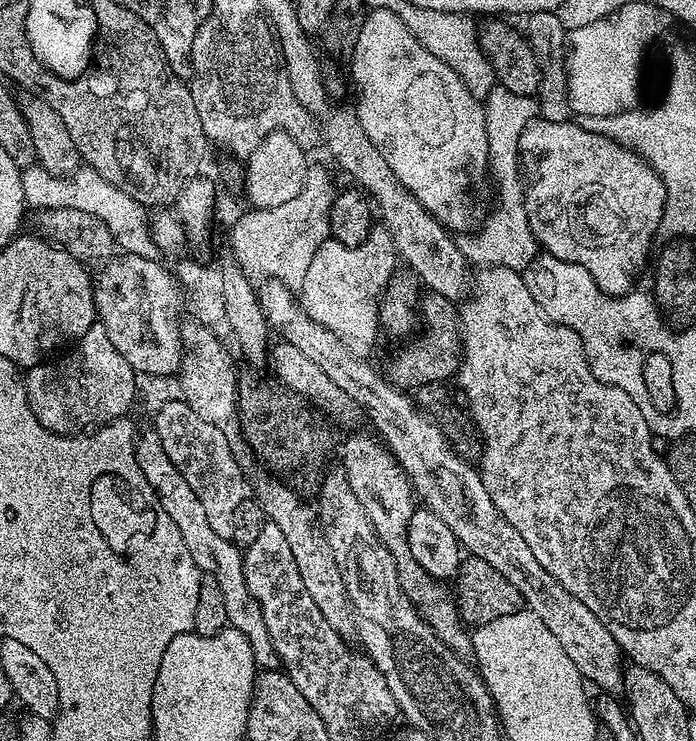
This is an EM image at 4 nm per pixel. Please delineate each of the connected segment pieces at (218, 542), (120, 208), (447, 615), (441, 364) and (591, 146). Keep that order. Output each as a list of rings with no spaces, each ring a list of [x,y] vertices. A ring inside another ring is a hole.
[[[155,430],[148,432],[141,431],[136,438],[136,465],[140,471],[143,483],[148,483],[152,487],[151,495],[156,495],[155,503],[163,515],[178,526],[178,534],[182,534],[182,542],[186,542],[186,550],[190,550],[190,558],[200,567],[201,573],[209,572],[214,574],[214,582],[222,586],[222,599],[226,602],[226,614],[228,623],[233,628],[237,628],[250,642],[250,650],[254,654],[257,665],[276,666],[280,664],[278,654],[270,642],[270,630],[264,621],[262,610],[250,594],[246,586],[246,574],[244,573],[244,554],[232,540],[222,538],[210,526],[210,518],[206,518],[206,508],[198,498],[195,490],[182,478],[178,466],[170,462],[166,450],[162,450],[162,438],[158,438]]]
[[[37,162],[20,173],[22,190],[27,207],[32,210],[58,210],[59,208],[73,208],[86,210],[86,214],[94,214],[106,222],[112,234],[113,241],[118,245],[121,253],[130,256],[141,256],[147,260],[157,259],[158,249],[150,227],[150,216],[145,205],[139,204],[126,190],[118,190],[98,170],[87,166],[81,167],[73,176],[54,176]]]
[[[356,432],[344,440],[342,467],[350,482],[350,490],[358,494],[358,502],[362,502],[362,510],[366,510],[366,518],[370,518],[384,548],[390,550],[390,554],[396,559],[398,582],[406,598],[410,598],[413,608],[453,654],[461,658],[471,657],[472,637],[464,621],[460,619],[453,593],[447,592],[441,581],[422,570],[422,566],[418,566],[408,545],[408,527],[410,518],[418,510],[418,500],[411,480],[396,461],[391,449],[376,434],[367,436],[364,432]]]
[[[428,290],[419,297],[418,316],[419,312],[424,319],[424,333],[413,344],[398,349],[388,360],[387,380],[401,390],[415,390],[424,383],[451,381],[460,369],[462,341],[457,305],[450,298]]]
[[[543,118],[530,121],[521,131],[519,160],[523,175],[526,177],[524,189],[526,214],[529,216],[530,230],[533,231],[539,247],[549,256],[562,258],[566,262],[574,262],[590,270],[594,282],[607,296],[625,296],[627,292],[633,291],[635,284],[632,283],[635,282],[636,275],[643,270],[644,263],[648,260],[648,251],[652,248],[652,235],[655,237],[660,231],[662,214],[666,206],[666,186],[663,178],[631,148],[624,148],[602,134],[586,130],[580,123],[573,122],[571,119],[566,122],[550,122]]]

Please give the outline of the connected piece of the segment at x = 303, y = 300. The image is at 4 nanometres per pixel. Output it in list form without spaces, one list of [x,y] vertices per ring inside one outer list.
[[[384,226],[373,227],[372,233],[362,242],[362,246],[342,246],[342,242],[329,238],[314,254],[310,266],[306,270],[306,278],[302,278],[302,286],[298,290],[298,299],[306,314],[335,334],[354,355],[367,357],[368,351],[376,344],[376,324],[381,323],[380,306],[385,288],[393,279],[392,271],[398,264],[398,255],[394,238]]]

